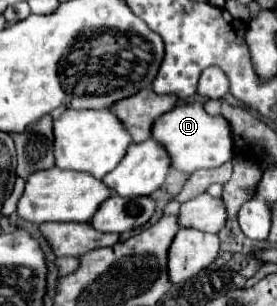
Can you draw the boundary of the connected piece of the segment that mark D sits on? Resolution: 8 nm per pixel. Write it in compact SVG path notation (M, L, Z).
M200 101L180 103L172 111L160 115L152 125L152 139L166 149L170 157L170 169L176 169L186 175L198 169L220 167L232 159L230 127L224 125L224 119L208 115Z

